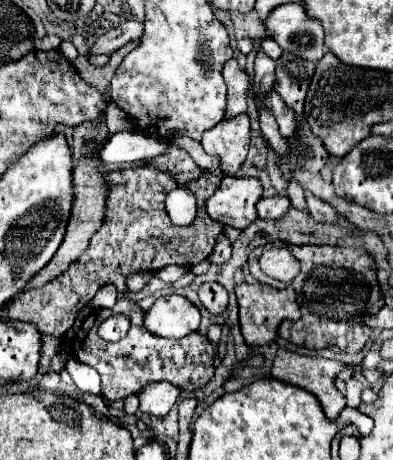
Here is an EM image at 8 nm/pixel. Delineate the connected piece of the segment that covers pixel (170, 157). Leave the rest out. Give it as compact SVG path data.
M170 144L168 154L150 160L150 164L176 176L178 184L186 184L188 180L196 180L202 174L202 170L192 162L192 158L184 150L176 148L174 144Z

